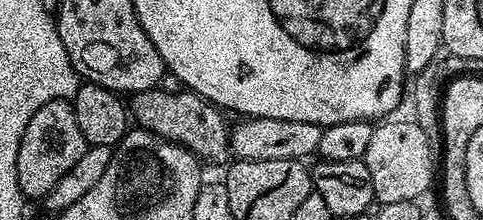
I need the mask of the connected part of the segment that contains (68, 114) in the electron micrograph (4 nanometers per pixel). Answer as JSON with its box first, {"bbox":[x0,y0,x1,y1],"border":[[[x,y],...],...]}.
{"bbox":[18,99,89,200],"border":[[[55,99],[46,105],[42,105],[42,109],[38,109],[38,113],[34,113],[34,117],[30,117],[30,125],[26,125],[26,133],[22,133],[22,145],[18,145],[18,185],[22,189],[22,193],[29,200],[43,200],[44,196],[51,193],[58,185],[58,181],[62,181],[62,177],[66,177],[67,171],[78,161],[78,157],[82,157],[82,153],[89,148],[88,142],[82,137],[82,129],[78,129],[78,117],[74,117],[74,109],[71,102],[67,99]]]}

